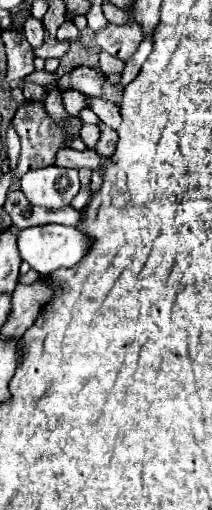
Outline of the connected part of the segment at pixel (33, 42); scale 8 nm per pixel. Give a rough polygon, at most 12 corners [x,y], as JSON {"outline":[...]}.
{"outline":[[30,16],[24,22],[24,36],[38,48],[44,40],[44,26]]}

